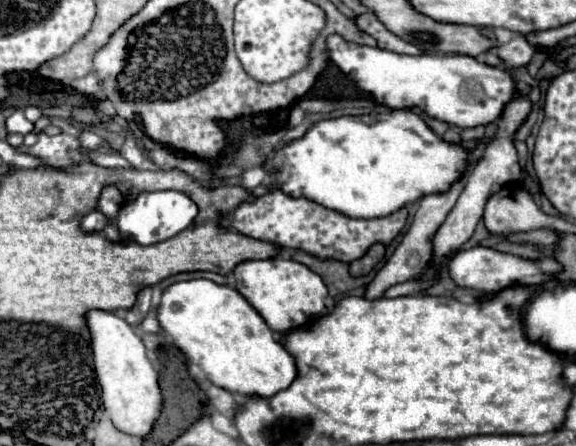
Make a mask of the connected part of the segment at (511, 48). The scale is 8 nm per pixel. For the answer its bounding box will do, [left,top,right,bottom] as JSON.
[498,35,536,67]

